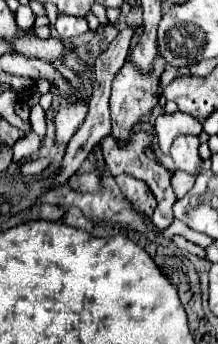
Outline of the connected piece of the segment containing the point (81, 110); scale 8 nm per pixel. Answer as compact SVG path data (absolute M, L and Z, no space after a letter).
M74 100L68 106L60 108L56 116L56 142L58 144L70 142L70 138L76 134L76 130L84 122L86 114L88 114L88 106L84 104L84 100Z

